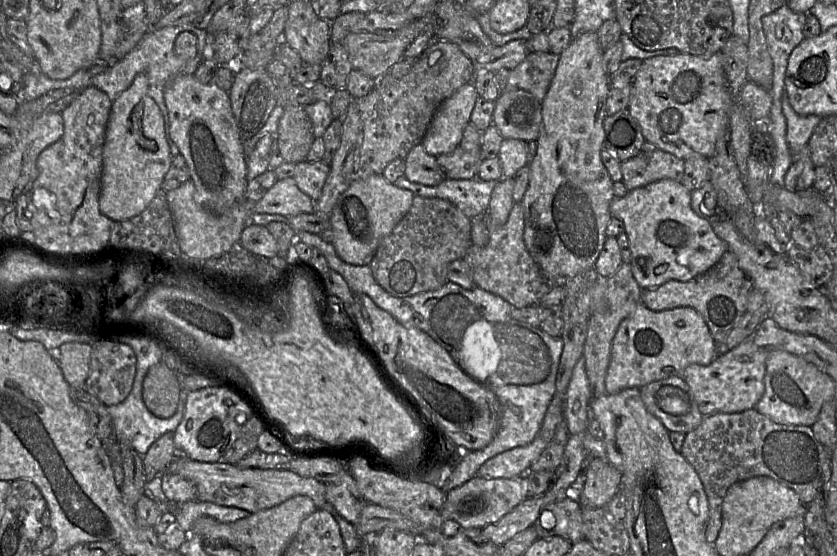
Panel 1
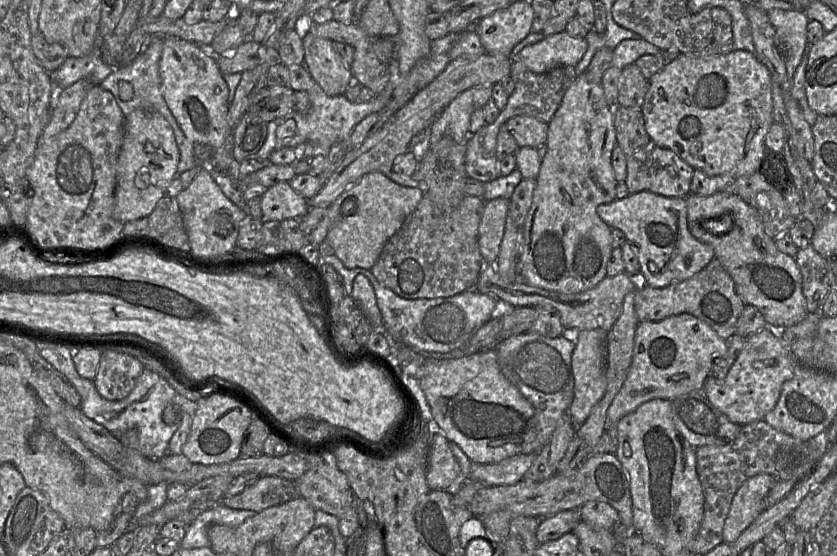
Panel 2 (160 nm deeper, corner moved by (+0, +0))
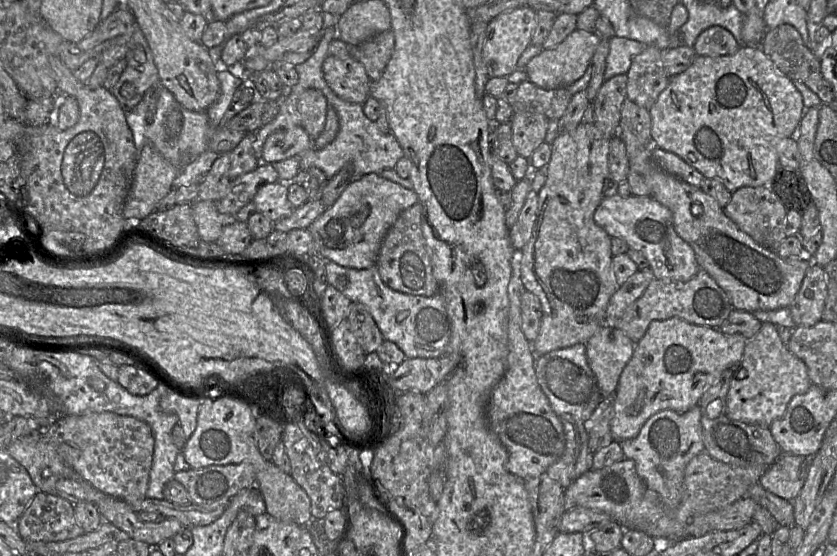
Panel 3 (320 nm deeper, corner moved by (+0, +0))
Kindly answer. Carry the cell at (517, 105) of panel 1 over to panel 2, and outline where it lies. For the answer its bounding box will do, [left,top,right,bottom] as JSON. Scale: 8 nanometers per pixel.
[505,116,548,148]

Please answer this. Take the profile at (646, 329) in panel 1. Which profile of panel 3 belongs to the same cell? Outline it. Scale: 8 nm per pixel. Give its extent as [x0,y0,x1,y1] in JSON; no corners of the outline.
[611,317,748,442]

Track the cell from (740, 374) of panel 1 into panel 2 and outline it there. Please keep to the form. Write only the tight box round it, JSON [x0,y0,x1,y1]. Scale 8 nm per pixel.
[703,328,798,425]

